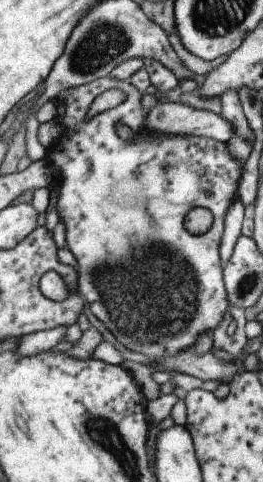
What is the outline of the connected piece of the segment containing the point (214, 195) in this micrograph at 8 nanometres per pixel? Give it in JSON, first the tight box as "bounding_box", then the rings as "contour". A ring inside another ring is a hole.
{"bounding_box":[45,77,244,360],"contour":[[[100,77],[94,79],[90,83],[80,85],[77,87],[70,87],[66,89],[61,95],[61,107],[58,114],[53,118],[54,121],[60,123],[62,127],[62,135],[52,146],[46,149],[45,159],[47,160],[48,171],[52,180],[58,188],[56,200],[56,214],[58,215],[59,222],[64,225],[65,231],[65,248],[68,249],[76,259],[77,281],[76,293],[83,298],[83,301],[88,303],[88,307],[92,315],[98,319],[99,322],[104,324],[104,327],[114,336],[116,342],[120,343],[122,347],[134,351],[134,353],[142,353],[144,357],[150,360],[166,359],[176,355],[182,349],[194,347],[196,337],[204,331],[212,331],[214,327],[222,321],[222,315],[227,312],[228,303],[227,297],[222,281],[221,263],[219,261],[218,249],[223,233],[223,221],[228,211],[228,207],[232,205],[232,201],[237,198],[238,181],[242,175],[242,166],[244,162],[240,159],[234,159],[228,149],[226,143],[214,141],[214,139],[205,139],[204,137],[186,136],[186,135],[157,135],[156,133],[148,132],[144,127],[148,109],[142,108],[140,105],[142,93],[135,89],[128,83],[127,80],[119,81],[118,79],[111,79],[107,77]],[[118,83],[126,83],[126,99],[113,109],[98,113],[94,119],[86,119],[86,111],[88,105],[92,103],[92,99],[112,87],[118,87]],[[122,123],[130,128],[133,132],[133,137],[129,142],[122,141],[116,135],[116,125]],[[202,207],[210,211],[212,217],[212,224],[210,229],[202,235],[190,235],[184,228],[184,217],[190,209]]]}

